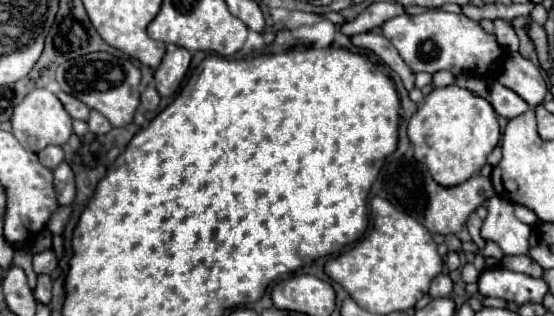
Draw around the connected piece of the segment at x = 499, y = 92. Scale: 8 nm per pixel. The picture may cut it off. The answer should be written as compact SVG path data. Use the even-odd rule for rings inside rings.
M491 85L489 103L493 105L495 113L505 117L505 119L519 117L529 109L529 105L515 91L511 91L511 89L503 87L503 85Z

